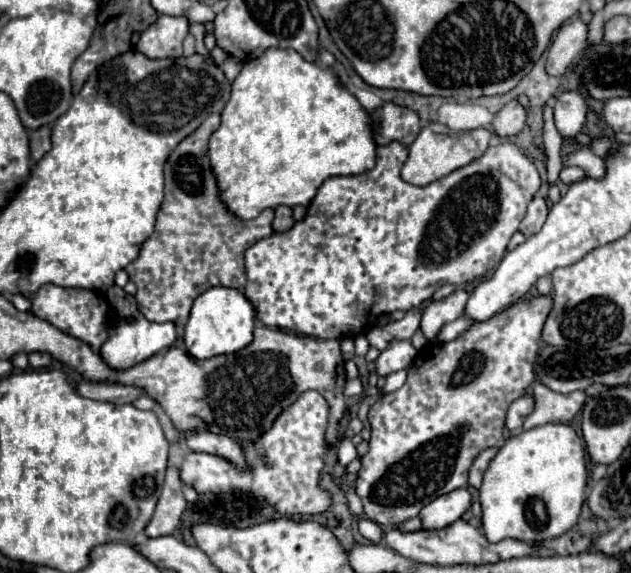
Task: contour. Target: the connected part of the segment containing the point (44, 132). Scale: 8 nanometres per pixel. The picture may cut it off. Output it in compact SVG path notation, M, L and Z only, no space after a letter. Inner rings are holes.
M40 127L36 131L30 131L30 153L34 161L40 161L44 153L52 149L50 145L50 127Z

